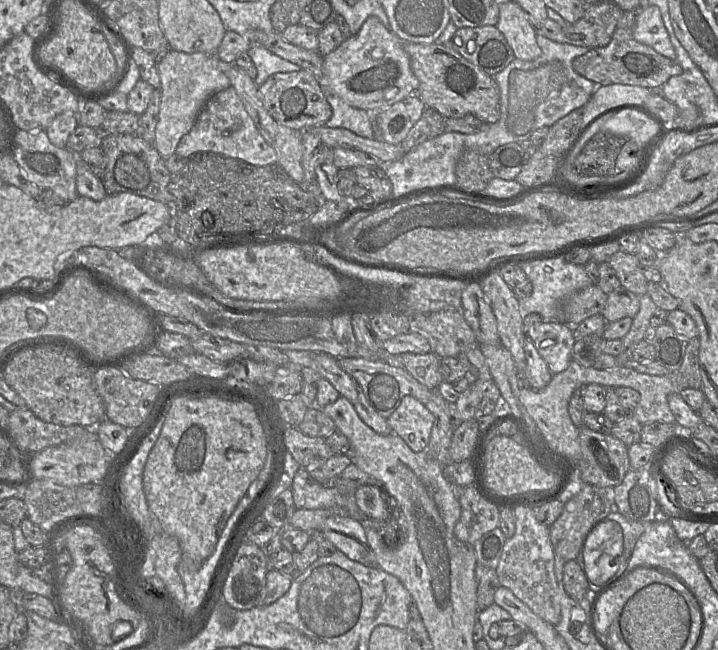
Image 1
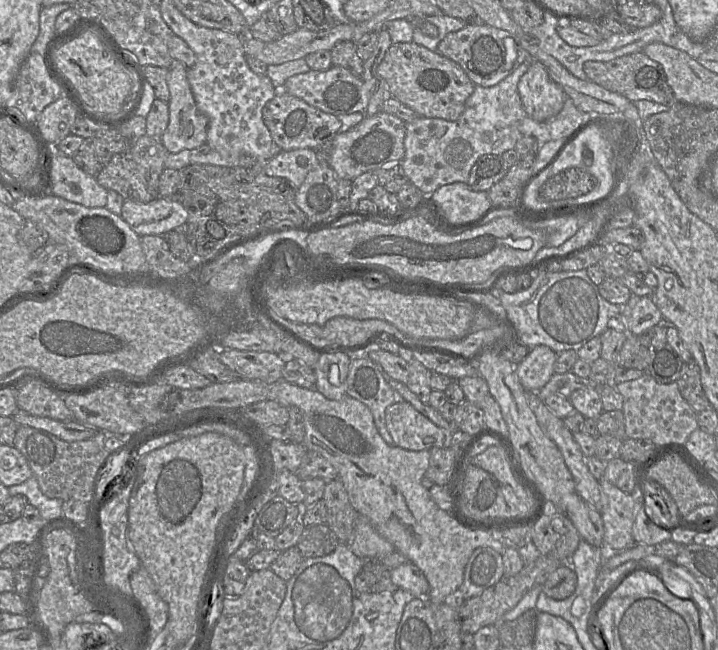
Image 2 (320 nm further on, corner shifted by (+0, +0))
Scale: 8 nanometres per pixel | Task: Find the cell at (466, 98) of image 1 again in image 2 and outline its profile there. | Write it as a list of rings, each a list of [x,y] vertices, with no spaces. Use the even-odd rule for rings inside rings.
[[[414,42],[392,44],[377,71],[392,97],[425,118],[456,121],[475,89],[457,63]]]

